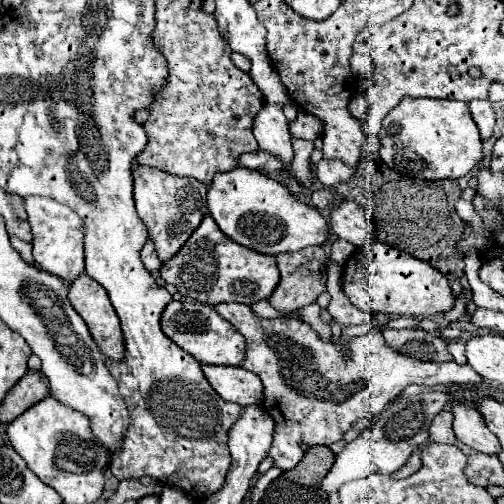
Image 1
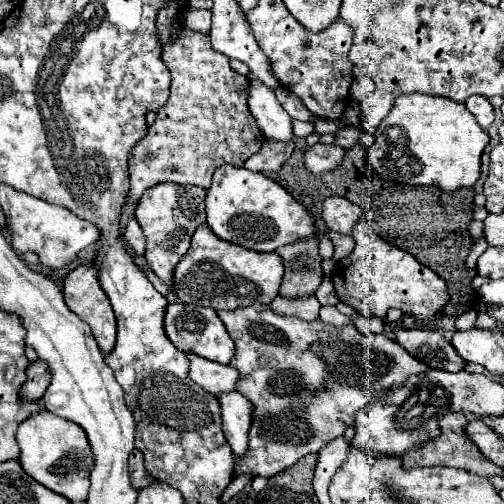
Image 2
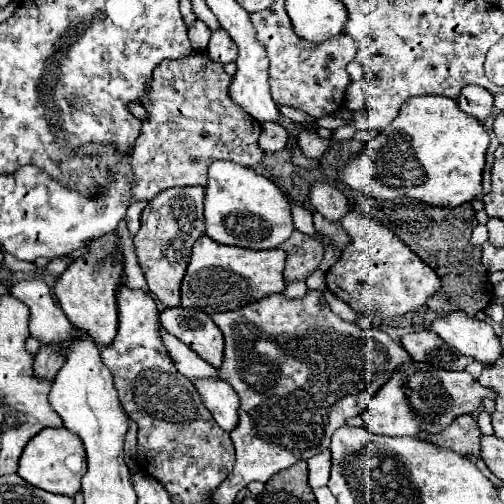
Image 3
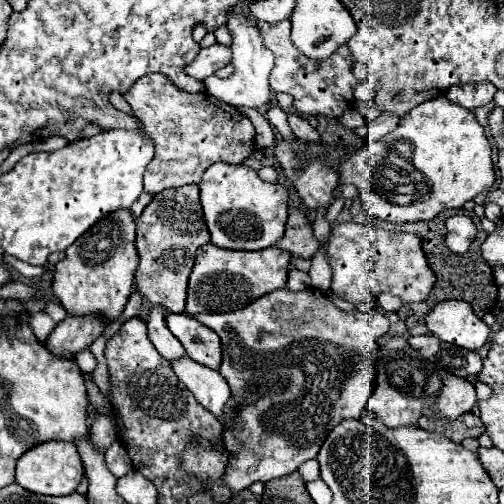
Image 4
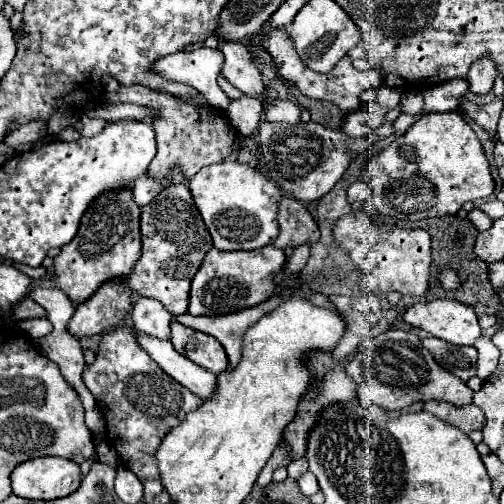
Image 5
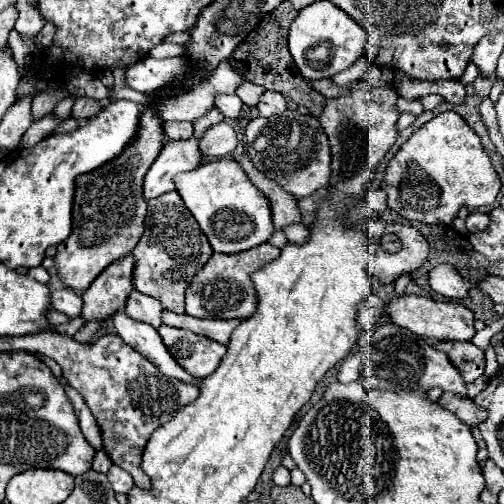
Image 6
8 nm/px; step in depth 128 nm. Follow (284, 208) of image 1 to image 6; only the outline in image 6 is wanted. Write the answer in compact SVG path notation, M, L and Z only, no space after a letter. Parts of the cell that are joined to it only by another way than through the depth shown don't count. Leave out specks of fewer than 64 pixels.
M234 158L212 160L176 176L176 190L180 192L192 216L198 220L202 232L208 236L214 252L244 252L268 242L274 232L270 200L250 182L248 174Z

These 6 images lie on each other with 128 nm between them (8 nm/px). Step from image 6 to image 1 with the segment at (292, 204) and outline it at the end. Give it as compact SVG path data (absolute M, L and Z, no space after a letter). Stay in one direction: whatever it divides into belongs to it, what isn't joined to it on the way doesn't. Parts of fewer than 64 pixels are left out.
M322 246L304 248L300 252L284 252L276 256L276 260L278 260L278 270L280 270L280 282L268 302L276 310L284 312L284 316L294 314L296 310L312 304L318 298L318 294L326 290L326 254Z

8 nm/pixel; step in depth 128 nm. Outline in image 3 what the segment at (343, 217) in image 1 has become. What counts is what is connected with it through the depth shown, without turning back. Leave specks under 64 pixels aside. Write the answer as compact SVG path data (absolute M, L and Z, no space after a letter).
M318 182L310 190L310 202L330 222L340 222L340 218L350 210L346 196L332 184Z

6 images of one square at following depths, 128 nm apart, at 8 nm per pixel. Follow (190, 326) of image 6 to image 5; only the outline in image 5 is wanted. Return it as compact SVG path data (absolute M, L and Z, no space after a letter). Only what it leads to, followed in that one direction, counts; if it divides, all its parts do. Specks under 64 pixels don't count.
M280 294L256 304L254 308L246 308L234 314L224 314L224 316L192 316L192 314L180 314L176 316L178 322L192 326L194 330L206 332L214 336L226 350L228 354L228 370L236 368L236 364L242 360L242 344L244 344L244 334L250 326L254 326L264 314L272 312L280 304Z

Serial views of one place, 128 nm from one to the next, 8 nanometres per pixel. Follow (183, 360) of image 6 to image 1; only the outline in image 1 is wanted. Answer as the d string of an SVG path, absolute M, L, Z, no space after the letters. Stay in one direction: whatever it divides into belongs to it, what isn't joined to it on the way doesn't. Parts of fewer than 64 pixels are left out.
M170 300L162 312L160 326L170 340L174 340L188 354L192 354L200 364L240 366L246 356L244 336L230 322L226 322L212 306L206 306L200 302Z

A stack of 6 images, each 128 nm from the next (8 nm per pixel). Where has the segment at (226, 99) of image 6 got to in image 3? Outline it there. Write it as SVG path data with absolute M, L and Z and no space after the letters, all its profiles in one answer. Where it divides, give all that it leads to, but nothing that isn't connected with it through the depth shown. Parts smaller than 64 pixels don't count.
M222 26L212 32L212 38L210 38L206 52L212 56L212 60L222 62L222 64L234 62L238 58L238 48L236 48L234 40L230 38L230 34Z

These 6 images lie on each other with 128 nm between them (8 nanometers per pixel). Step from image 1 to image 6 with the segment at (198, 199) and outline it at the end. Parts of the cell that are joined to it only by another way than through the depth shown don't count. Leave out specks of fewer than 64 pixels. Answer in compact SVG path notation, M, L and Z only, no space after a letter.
M168 192L156 200L148 200L148 214L144 220L144 236L134 248L134 288L150 294L162 302L166 310L184 314L184 290L198 270L212 256L208 238L200 230L196 218L184 208L180 194Z

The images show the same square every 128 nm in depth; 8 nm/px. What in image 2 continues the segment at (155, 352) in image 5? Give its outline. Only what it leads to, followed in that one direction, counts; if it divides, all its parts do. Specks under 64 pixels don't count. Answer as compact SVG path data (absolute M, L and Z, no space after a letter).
M230 392L228 396L220 396L222 406L222 430L224 436L236 456L240 460L248 450L248 430L252 426L252 402L246 400L240 392Z

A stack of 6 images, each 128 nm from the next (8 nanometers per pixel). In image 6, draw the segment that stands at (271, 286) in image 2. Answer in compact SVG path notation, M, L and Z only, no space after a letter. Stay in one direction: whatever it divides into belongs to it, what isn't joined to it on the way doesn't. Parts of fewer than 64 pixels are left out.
M262 244L240 254L212 254L206 266L194 276L186 288L186 314L196 318L250 318L256 310L256 290L252 272L276 260L280 250L272 244Z

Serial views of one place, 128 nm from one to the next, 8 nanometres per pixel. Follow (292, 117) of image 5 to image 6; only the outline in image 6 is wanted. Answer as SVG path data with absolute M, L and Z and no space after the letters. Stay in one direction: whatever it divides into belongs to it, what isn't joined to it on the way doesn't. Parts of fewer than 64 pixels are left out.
M266 92L258 102L258 112L262 118L274 118L288 110L288 102L280 92Z

